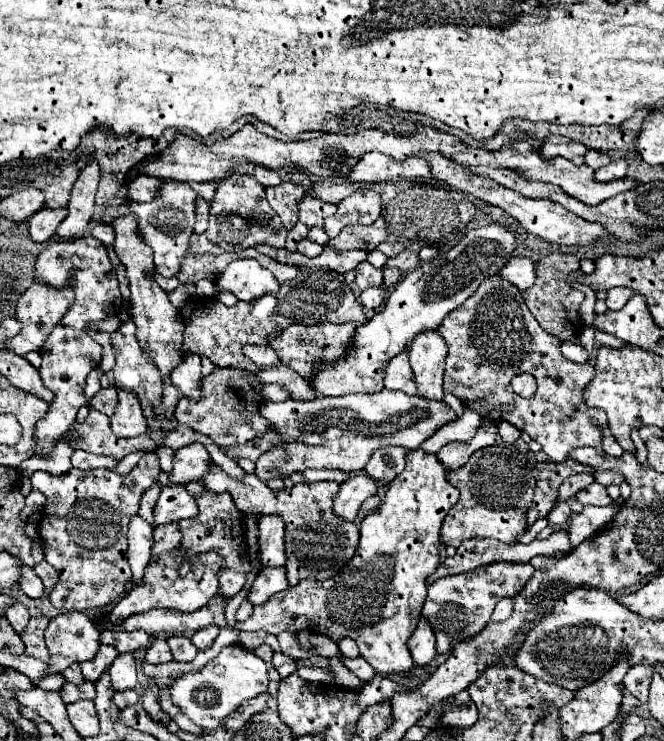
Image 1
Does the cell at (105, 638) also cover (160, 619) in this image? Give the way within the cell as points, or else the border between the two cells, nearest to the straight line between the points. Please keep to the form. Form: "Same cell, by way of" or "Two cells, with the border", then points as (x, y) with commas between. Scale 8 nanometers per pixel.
Two cells, with the border (107, 629), (125, 631), (125, 633), (141, 630), (147, 632), (152, 638)

